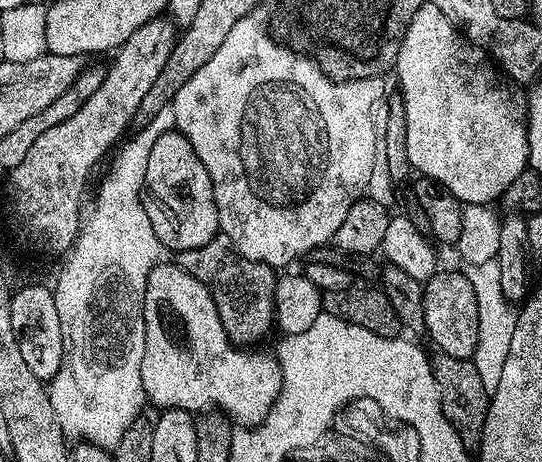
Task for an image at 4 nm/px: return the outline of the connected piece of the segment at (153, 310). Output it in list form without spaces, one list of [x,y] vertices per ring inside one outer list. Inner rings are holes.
[[[159,263],[150,270],[148,279],[146,280],[146,290],[144,291],[144,359],[140,363],[140,379],[142,380],[142,389],[146,393],[146,401],[151,405],[158,405],[159,410],[164,409],[184,409],[187,411],[202,411],[207,408],[206,400],[209,399],[211,406],[217,407],[224,411],[225,416],[231,422],[237,423],[242,427],[257,427],[261,425],[263,419],[268,415],[268,411],[272,411],[272,407],[278,398],[278,392],[282,386],[282,372],[278,367],[277,356],[273,352],[261,353],[261,348],[236,347],[235,342],[231,341],[230,336],[224,331],[224,327],[220,323],[220,315],[216,311],[216,307],[212,303],[212,295],[204,287],[204,283],[200,283],[196,279],[192,279],[192,275],[188,275],[188,271],[184,271],[176,263]]]

